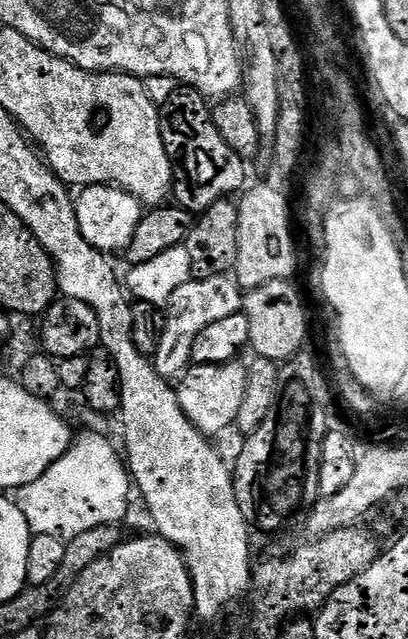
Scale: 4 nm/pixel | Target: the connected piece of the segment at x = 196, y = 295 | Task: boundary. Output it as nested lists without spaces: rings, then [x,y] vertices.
[[[227,273],[202,280],[193,278],[178,287],[164,310],[162,342],[152,360],[156,372],[167,380],[181,375],[191,363],[194,338],[197,334],[211,323],[243,311],[243,297],[243,289]]]

